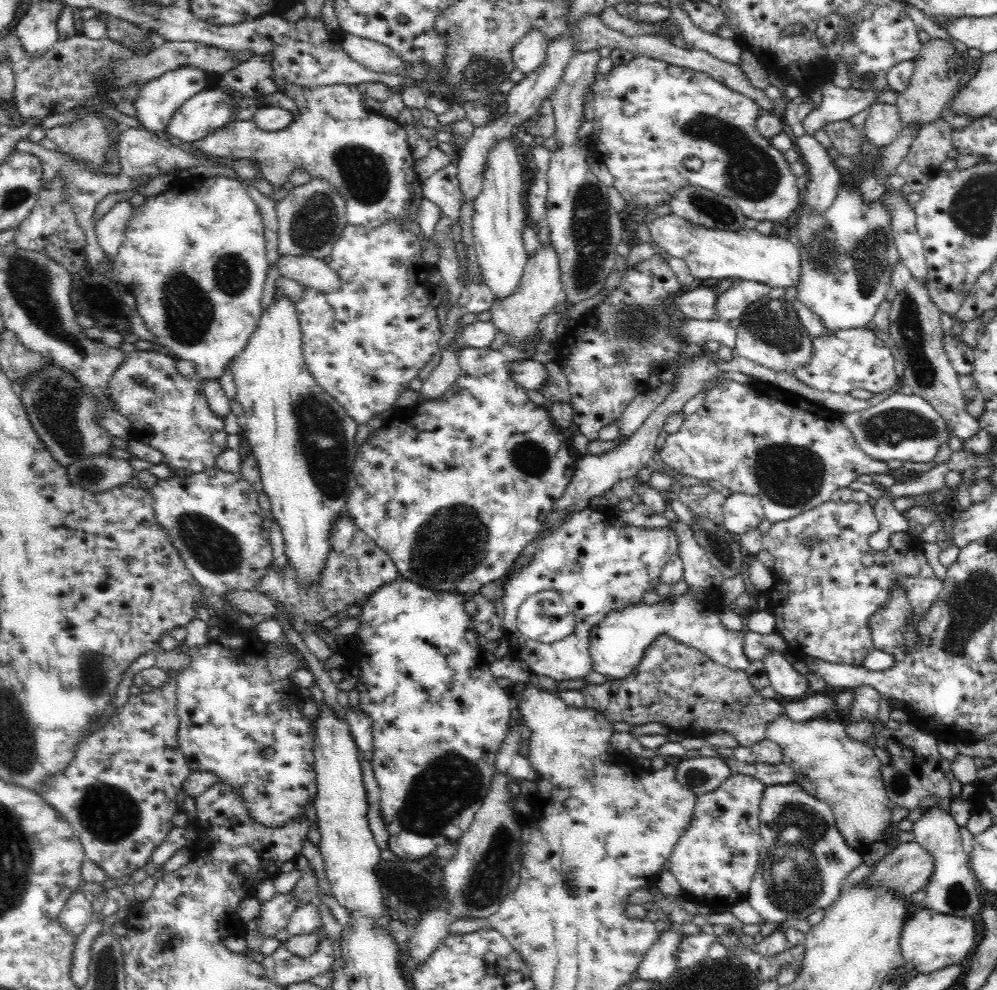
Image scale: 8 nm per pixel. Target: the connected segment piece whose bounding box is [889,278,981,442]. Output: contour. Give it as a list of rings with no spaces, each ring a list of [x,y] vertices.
[[[918,279],[912,280],[899,292],[891,302],[889,312],[889,336],[895,342],[904,362],[902,379],[910,386],[913,394],[926,399],[928,404],[944,419],[950,428],[951,436],[962,442],[972,438],[981,430],[981,426],[966,408],[966,401],[958,382],[959,374],[954,371],[946,352],[942,347],[941,312],[932,302],[927,287]]]

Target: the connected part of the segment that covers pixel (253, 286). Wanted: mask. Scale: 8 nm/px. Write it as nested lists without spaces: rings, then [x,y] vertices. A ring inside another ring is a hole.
[[[214,175],[218,180],[200,180],[194,182],[194,186],[186,186],[182,188],[176,196],[172,194],[172,190],[158,193],[151,197],[145,197],[142,205],[133,208],[133,216],[128,222],[125,239],[120,245],[119,251],[114,262],[116,271],[116,280],[126,286],[129,293],[135,298],[135,308],[132,312],[137,312],[141,316],[146,329],[151,332],[154,337],[156,348],[166,352],[166,354],[174,357],[176,360],[190,362],[196,371],[196,379],[202,381],[220,380],[224,371],[237,358],[239,352],[246,346],[250,334],[254,332],[257,322],[263,313],[262,294],[264,294],[264,282],[266,282],[266,270],[269,267],[266,261],[266,249],[264,240],[264,226],[260,211],[254,200],[248,195],[246,185],[238,179],[227,178],[224,175]]]

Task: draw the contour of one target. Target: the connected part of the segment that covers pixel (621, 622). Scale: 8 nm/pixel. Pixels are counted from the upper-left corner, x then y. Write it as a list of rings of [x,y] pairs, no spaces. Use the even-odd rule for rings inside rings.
[[[680,518],[668,520],[668,528],[676,535],[677,556],[681,559],[683,580],[690,587],[690,593],[671,596],[672,601],[668,605],[665,604],[667,599],[664,598],[652,605],[644,602],[631,603],[624,606],[624,609],[608,612],[607,616],[591,629],[588,645],[592,670],[603,674],[605,678],[612,680],[626,678],[640,664],[645,650],[662,634],[680,644],[699,650],[720,666],[732,670],[745,670],[750,664],[742,649],[745,634],[742,631],[728,630],[723,626],[716,612],[716,604],[712,600],[710,602],[704,600],[704,592],[712,588],[710,586],[712,580],[724,580],[725,577],[710,563],[704,549],[696,543],[692,531],[684,521]]]

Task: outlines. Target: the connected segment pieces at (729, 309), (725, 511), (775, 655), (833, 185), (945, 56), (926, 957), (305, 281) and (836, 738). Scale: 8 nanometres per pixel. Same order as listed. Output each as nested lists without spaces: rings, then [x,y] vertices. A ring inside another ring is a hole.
[[[740,279],[738,283],[731,286],[716,296],[716,317],[724,321],[738,318],[746,306],[758,298],[769,294],[771,286],[752,280]]]
[[[734,492],[722,505],[723,525],[735,536],[756,528],[764,517],[762,502],[751,494]]]
[[[780,651],[768,652],[763,658],[770,685],[781,697],[794,701],[811,694],[808,679],[792,666],[792,658]]]
[[[804,134],[793,141],[808,173],[803,206],[811,206],[816,213],[822,215],[828,212],[827,208],[834,202],[841,184],[840,171],[834,164],[833,153],[824,149],[820,142],[814,139],[814,135]]]
[[[930,38],[922,45],[918,56],[913,58],[913,61],[915,64],[914,76],[910,79],[908,90],[899,94],[897,106],[904,127],[911,123],[924,127],[941,117],[942,110],[958,92],[960,79],[969,65],[951,40],[942,38]]]
[[[917,908],[900,930],[900,953],[907,968],[914,969],[916,973],[928,974],[953,964],[965,963],[972,948],[976,946],[977,934],[977,918],[960,918]]]
[[[280,256],[277,260],[279,273],[320,293],[330,294],[341,289],[341,278],[323,259],[312,256]]]
[[[784,712],[768,723],[766,738],[776,742],[783,750],[783,762],[795,770],[796,780],[808,794],[824,801],[833,810],[836,828],[844,838],[844,843],[851,850],[862,852],[875,842],[882,841],[885,828],[891,824],[890,816],[894,805],[890,803],[880,770],[879,758],[870,744],[856,742],[844,733],[845,724],[840,719],[836,722],[826,718],[816,718],[806,722],[794,722]]]

